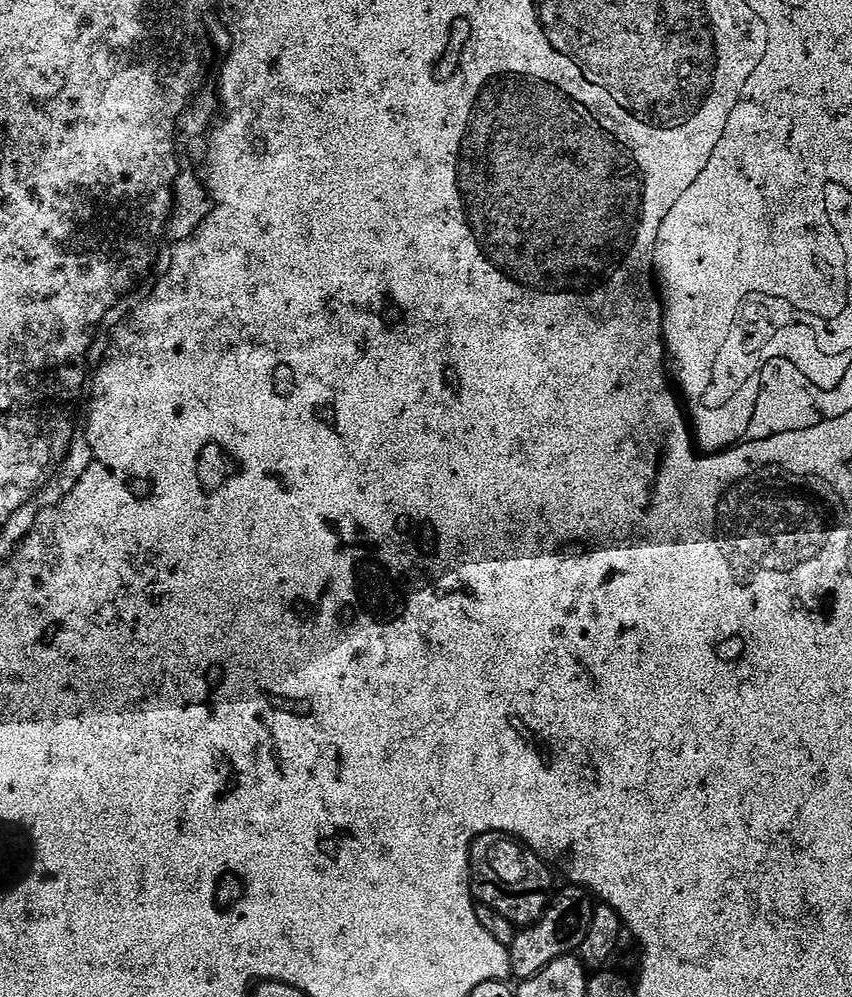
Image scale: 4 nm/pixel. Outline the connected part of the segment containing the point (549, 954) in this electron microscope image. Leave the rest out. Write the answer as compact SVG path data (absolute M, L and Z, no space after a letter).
M568 886L568 889L562 892L553 899L546 914L537 924L521 927L512 944L510 940L510 966L512 976L517 981L529 980L534 978L534 974L542 974L542 970L546 970L550 962L579 953L582 942L586 942L586 934L590 934L590 922L596 909L594 897L583 886Z

